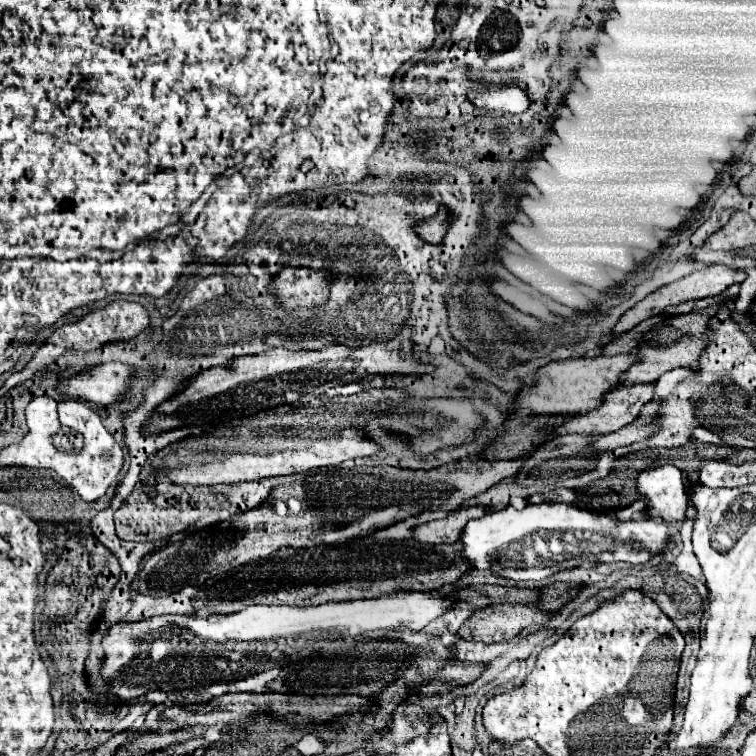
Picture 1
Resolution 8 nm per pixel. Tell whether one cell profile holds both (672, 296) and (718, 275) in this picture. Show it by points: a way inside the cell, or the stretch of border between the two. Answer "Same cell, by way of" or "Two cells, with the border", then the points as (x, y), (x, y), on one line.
Same cell, by way of (696, 289)

